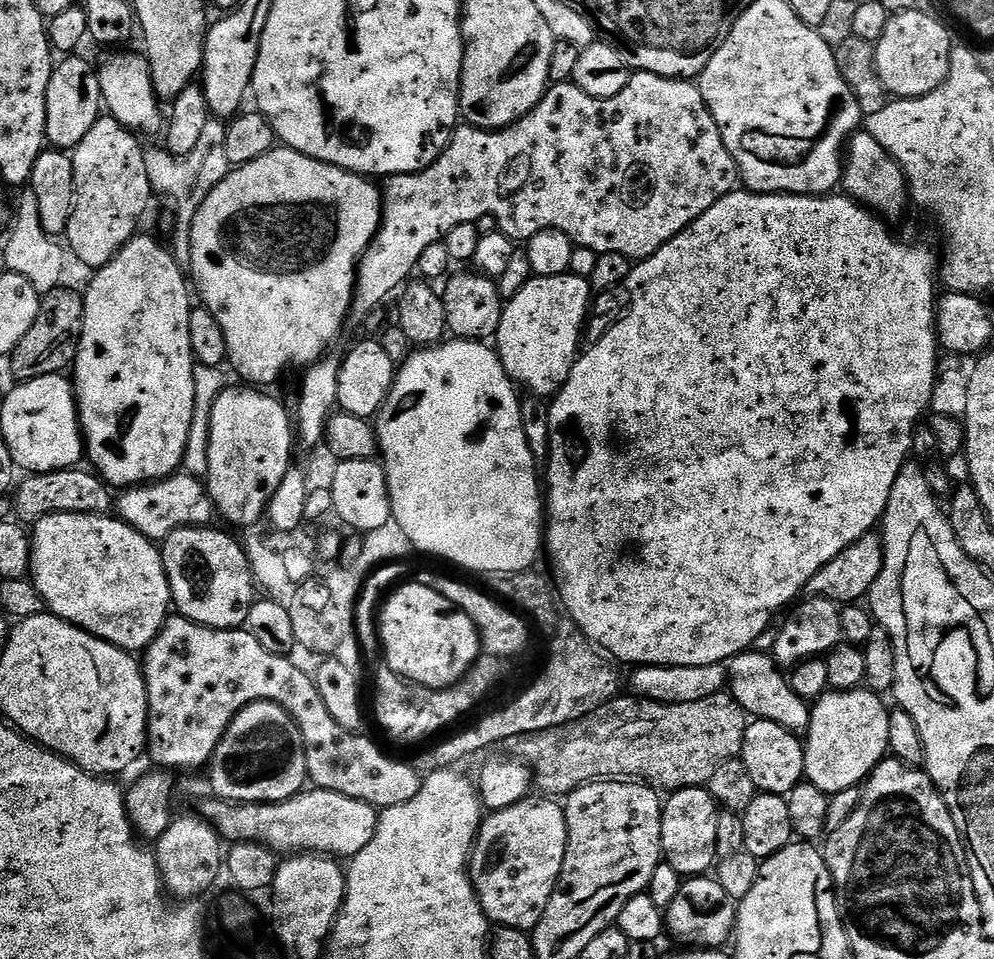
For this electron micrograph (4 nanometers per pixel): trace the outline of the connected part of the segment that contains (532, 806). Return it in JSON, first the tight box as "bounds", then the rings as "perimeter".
{"bounds":[468,798,566,933],"perimeter":[[[525,798],[505,809],[489,811],[480,821],[468,876],[489,921],[501,928],[517,928],[531,933],[538,926],[566,858],[566,814],[555,799]]]}

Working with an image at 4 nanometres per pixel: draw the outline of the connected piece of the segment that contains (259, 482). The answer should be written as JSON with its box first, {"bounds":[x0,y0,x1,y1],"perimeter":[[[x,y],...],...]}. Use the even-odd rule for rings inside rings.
{"bounds":[206,386,294,528],"perimeter":[[[228,386],[224,389],[221,395],[213,404],[213,410],[210,414],[210,426],[209,426],[209,468],[206,475],[206,487],[208,489],[209,496],[212,497],[212,502],[217,513],[220,512],[229,520],[232,524],[241,524],[242,527],[248,528],[251,524],[256,524],[259,520],[265,519],[268,511],[268,504],[272,500],[272,496],[278,490],[278,486],[282,482],[282,478],[286,478],[292,460],[292,444],[294,448],[294,424],[290,419],[290,412],[283,408],[278,401],[272,396],[267,396],[267,391],[257,390],[252,386],[240,386],[244,388],[233,388]]]}

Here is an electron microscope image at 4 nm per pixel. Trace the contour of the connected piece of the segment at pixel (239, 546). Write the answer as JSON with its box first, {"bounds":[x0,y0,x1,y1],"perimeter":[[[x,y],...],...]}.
{"bounds":[160,527,257,629],"perimeter":[[[215,527],[176,528],[162,542],[160,556],[164,560],[164,569],[170,582],[172,603],[175,611],[187,620],[193,620],[207,628],[243,629],[248,623],[252,605],[257,602],[257,585],[254,583],[251,566],[248,564],[245,545],[224,532],[215,532]]]}

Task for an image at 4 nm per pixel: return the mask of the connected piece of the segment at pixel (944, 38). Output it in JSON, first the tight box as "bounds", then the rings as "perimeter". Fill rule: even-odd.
{"bounds":[875,10,954,98],"perimeter":[[[913,10],[895,13],[889,19],[882,38],[875,44],[876,73],[884,84],[885,93],[891,94],[896,98],[930,94],[948,77],[948,71],[950,70],[950,58],[954,47],[951,34],[944,29],[942,21],[935,20],[934,17],[927,16],[926,13],[920,11]]]}

